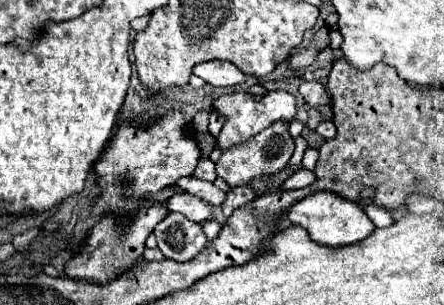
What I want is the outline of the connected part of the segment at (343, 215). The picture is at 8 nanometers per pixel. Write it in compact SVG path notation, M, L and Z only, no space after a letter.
M324 191L322 193L310 193L310 197L296 201L290 207L290 213L286 213L286 217L290 223L304 227L316 243L322 243L328 247L342 247L342 245L358 243L358 241L366 239L376 229L374 223L364 213L360 203L338 197L336 193L324 193Z

